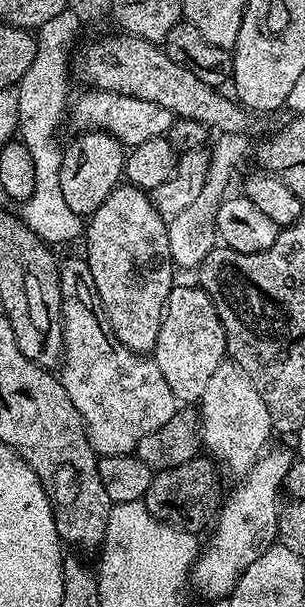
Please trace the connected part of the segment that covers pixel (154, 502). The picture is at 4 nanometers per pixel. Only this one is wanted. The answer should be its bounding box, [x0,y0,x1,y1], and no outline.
[143,457,219,533]

